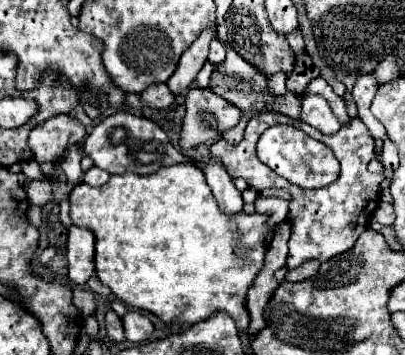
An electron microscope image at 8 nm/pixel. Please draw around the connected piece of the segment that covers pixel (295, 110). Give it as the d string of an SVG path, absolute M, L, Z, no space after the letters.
M286 93L278 99L278 105L276 105L276 111L278 113L284 113L292 119L298 119L300 117L300 103L302 103L302 97L300 95L294 95L294 93Z

